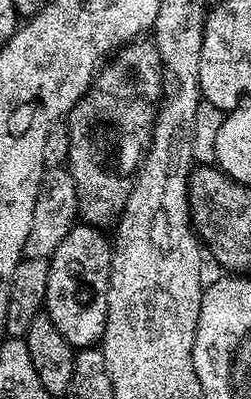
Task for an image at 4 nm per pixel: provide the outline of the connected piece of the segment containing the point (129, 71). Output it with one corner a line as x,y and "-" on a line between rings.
133,41
119,48
96,72
96,78
88,86
88,92
75,103
66,116
70,133
70,153
66,166
74,177
79,218
89,227
108,229
119,220
131,192
133,178
142,162
140,135
132,128
140,115
140,75
152,79
162,71
160,54
151,42
144,42

